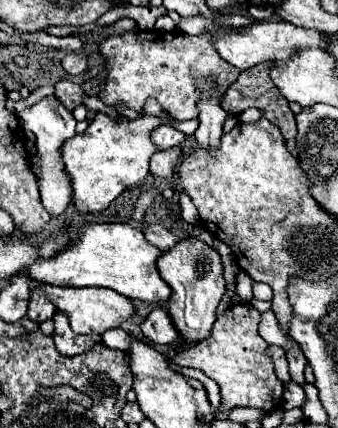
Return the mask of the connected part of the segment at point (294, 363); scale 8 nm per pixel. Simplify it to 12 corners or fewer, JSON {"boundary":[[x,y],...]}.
{"boundary":[[291,346],[287,352],[289,372],[293,382],[305,384],[303,370],[307,358],[299,346]]}

